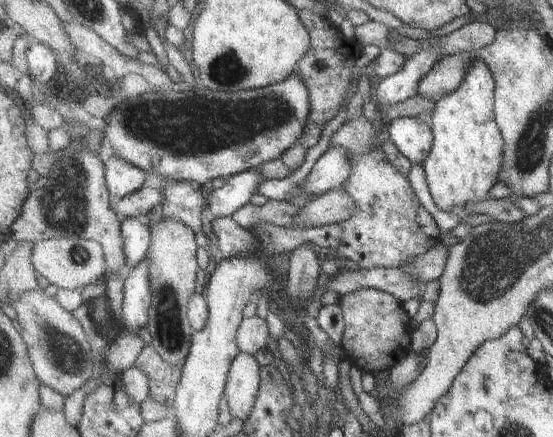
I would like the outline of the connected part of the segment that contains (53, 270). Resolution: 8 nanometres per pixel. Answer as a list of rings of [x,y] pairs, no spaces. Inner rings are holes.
[[[59,237],[38,242],[33,248],[32,261],[35,270],[49,284],[54,284],[58,289],[67,289],[69,292],[81,291],[107,273],[106,256],[102,246],[94,240],[83,237]]]

